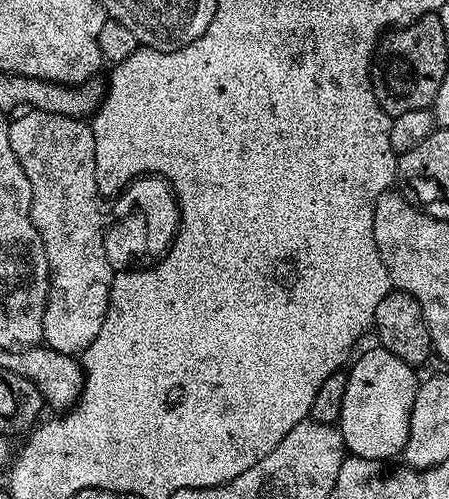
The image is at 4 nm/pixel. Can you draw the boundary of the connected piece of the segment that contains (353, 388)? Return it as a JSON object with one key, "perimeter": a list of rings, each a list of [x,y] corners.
{"perimeter":[[[375,349],[366,351],[356,363],[353,361],[352,370],[347,371],[346,396],[342,396],[338,429],[344,441],[344,449],[351,457],[387,463],[388,458],[399,459],[404,453],[404,445],[410,436],[410,416],[414,408],[418,377],[416,378],[417,371],[413,367],[398,356],[394,356],[389,350]]]}

